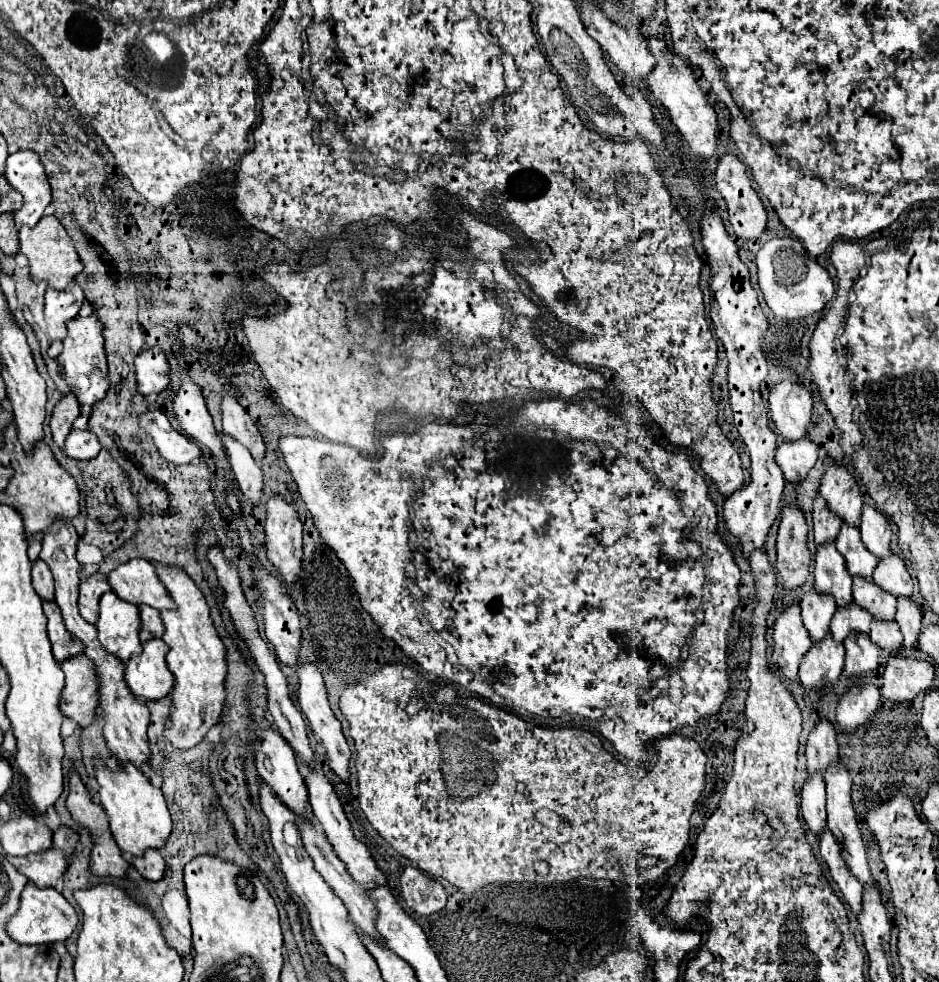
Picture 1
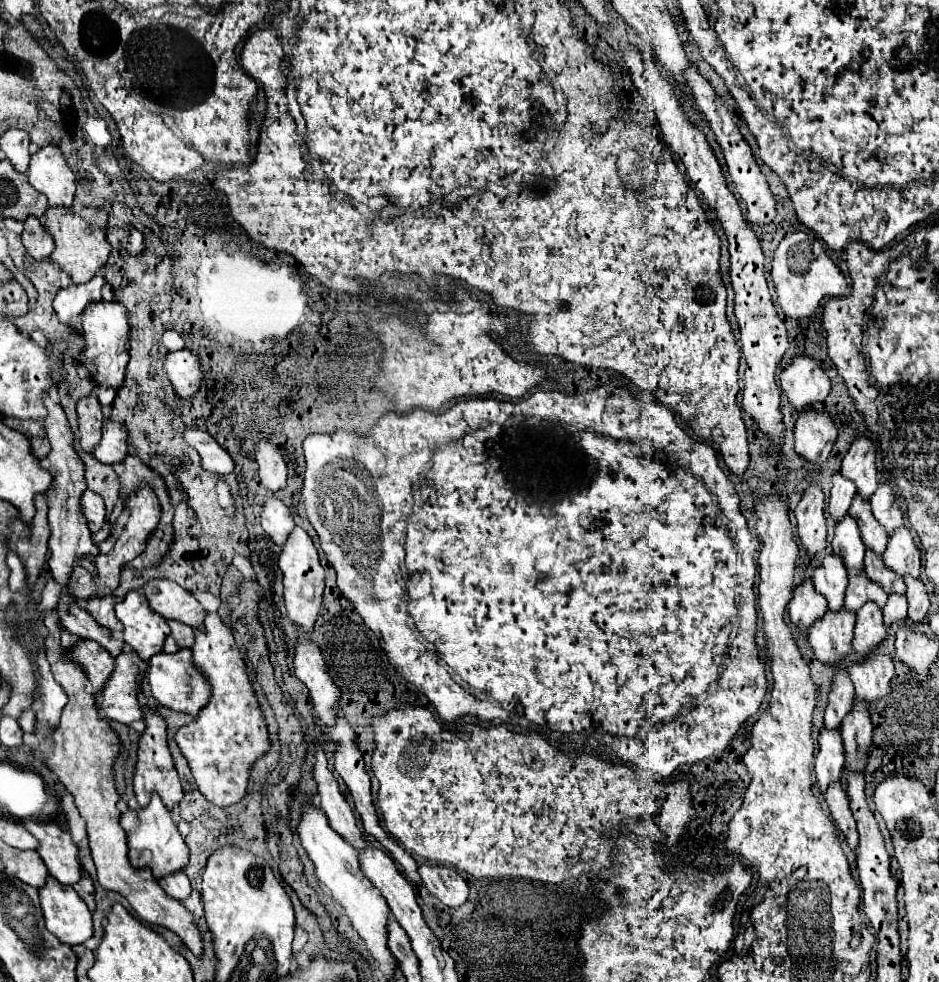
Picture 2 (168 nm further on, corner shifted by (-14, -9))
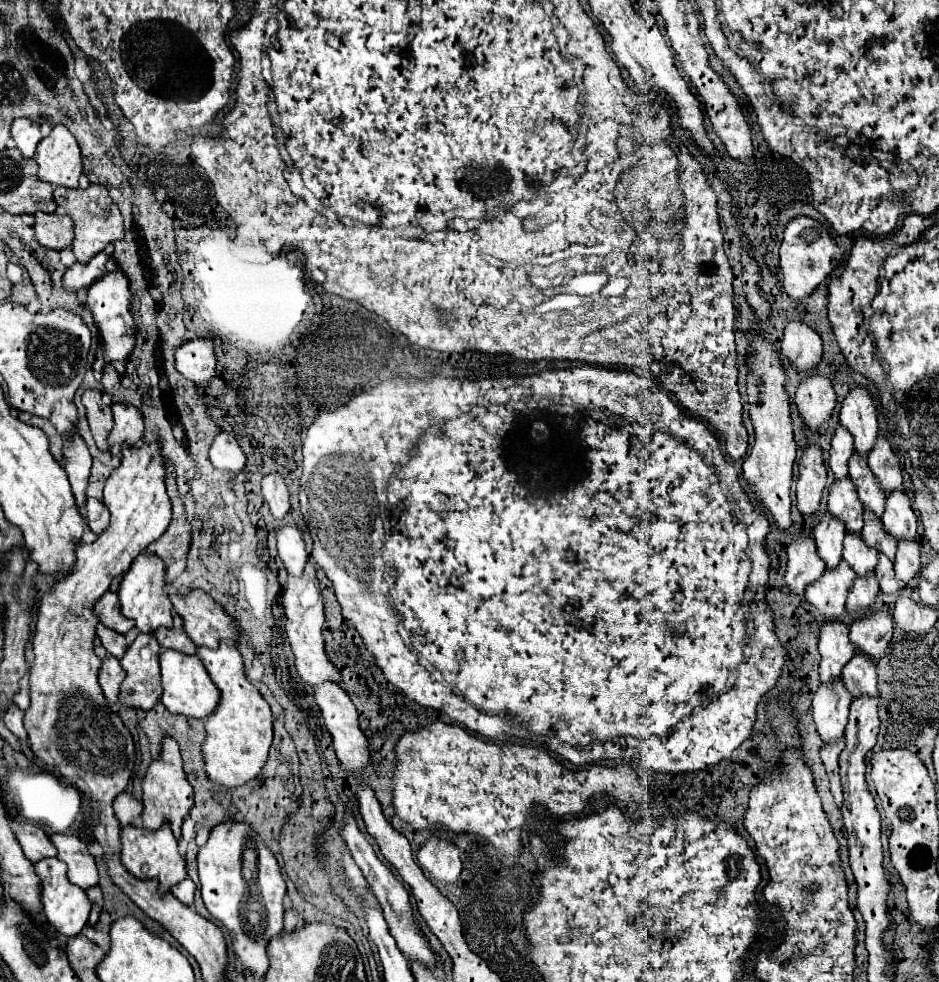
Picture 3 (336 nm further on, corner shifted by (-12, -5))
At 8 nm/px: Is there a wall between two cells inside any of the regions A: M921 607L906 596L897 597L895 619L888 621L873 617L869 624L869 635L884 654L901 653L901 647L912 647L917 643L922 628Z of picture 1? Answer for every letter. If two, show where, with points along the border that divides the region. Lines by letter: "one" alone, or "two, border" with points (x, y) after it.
A: two, border (895, 619), (901, 631), (903, 645)

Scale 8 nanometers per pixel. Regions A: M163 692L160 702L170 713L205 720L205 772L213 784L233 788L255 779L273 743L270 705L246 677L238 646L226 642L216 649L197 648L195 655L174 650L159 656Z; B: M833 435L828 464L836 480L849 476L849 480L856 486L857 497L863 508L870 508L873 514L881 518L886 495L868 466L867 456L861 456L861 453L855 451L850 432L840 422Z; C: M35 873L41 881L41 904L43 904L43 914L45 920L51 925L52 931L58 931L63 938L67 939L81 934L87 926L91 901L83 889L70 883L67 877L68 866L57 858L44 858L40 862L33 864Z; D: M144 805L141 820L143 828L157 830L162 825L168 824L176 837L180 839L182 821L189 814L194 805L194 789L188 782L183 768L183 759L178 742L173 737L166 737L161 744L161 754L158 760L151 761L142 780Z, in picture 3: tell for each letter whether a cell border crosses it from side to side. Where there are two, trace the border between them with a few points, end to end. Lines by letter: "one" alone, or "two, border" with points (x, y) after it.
A: two, border (196, 654), (220, 694), (215, 709), (204, 719)
B: two, border (854, 450), (847, 461), (849, 475)
C: one
D: one

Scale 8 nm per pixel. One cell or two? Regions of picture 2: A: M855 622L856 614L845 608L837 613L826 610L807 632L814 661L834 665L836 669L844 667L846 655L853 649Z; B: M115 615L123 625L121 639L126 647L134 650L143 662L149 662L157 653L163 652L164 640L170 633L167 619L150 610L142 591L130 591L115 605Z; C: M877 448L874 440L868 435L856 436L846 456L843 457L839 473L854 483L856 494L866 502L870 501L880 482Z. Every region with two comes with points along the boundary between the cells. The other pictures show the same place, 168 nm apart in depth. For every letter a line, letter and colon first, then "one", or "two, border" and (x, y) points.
A: one
B: one
C: one

